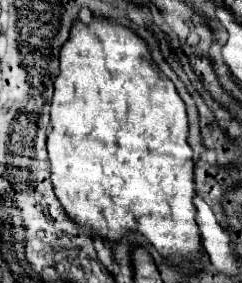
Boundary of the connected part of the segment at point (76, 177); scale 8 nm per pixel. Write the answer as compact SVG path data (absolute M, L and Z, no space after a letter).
M93 16L91 24L75 22L71 28L71 38L61 48L61 72L55 80L55 94L51 100L51 132L47 136L47 150L49 150L49 162L51 162L51 182L55 196L59 198L63 210L67 216L89 232L91 238L103 238L109 246L119 244L129 232L139 232L145 236L145 240L155 246L155 250L161 254L163 260L173 262L181 266L183 262L197 262L201 258L201 234L199 226L195 222L195 182L193 182L193 158L191 158L191 146L187 144L187 114L185 104L175 92L175 86L171 80L163 76L163 72L153 64L151 52L147 44L129 28L111 24L105 18Z

